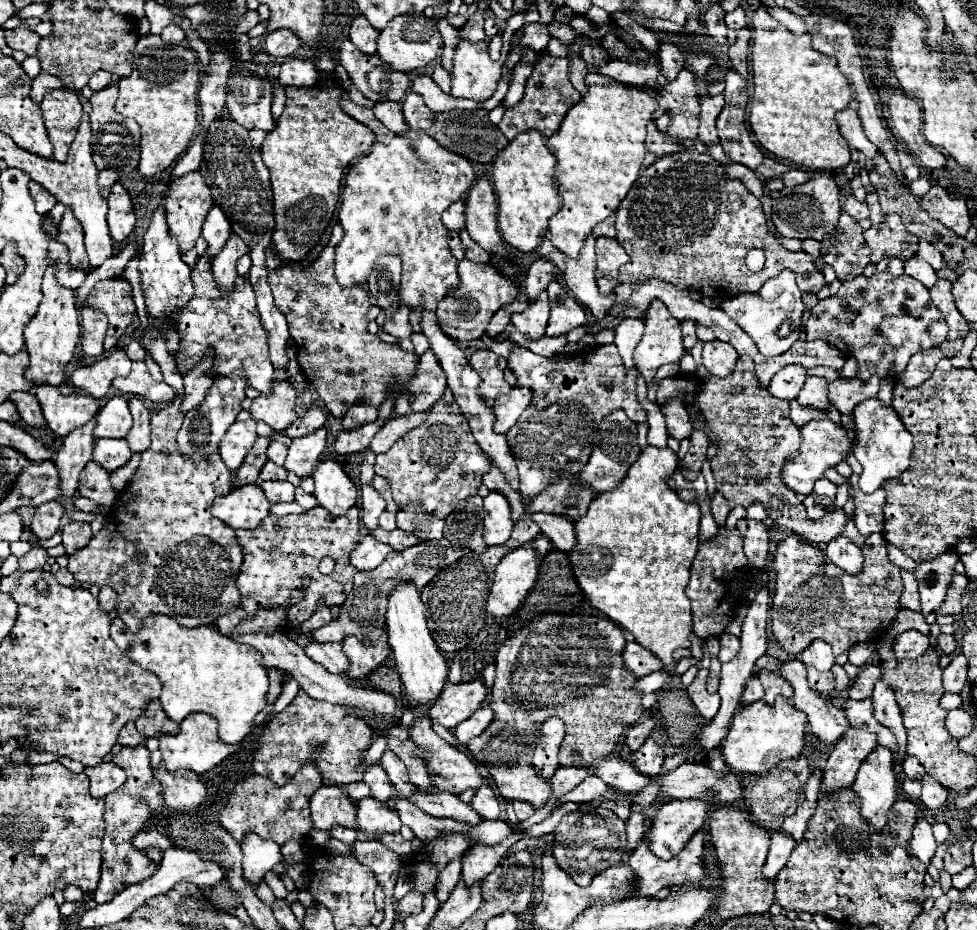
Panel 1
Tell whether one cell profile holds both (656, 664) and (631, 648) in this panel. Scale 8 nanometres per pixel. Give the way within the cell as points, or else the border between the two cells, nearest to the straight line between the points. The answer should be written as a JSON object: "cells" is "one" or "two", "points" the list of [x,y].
{"cells":"one","points":[[640,651]]}

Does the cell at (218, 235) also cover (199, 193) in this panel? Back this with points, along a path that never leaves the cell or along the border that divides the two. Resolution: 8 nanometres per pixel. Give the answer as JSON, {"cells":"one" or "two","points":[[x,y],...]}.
{"cells":"two","points":[[201,236],[204,221],[206,220],[206,217],[208,216],[208,213],[210,212],[210,209],[212,209],[213,205]]}

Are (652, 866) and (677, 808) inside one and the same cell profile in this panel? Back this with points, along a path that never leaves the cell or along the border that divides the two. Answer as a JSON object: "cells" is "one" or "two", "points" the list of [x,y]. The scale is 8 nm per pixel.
{"cells":"two","points":[[645,837],[652,853],[658,859],[668,860],[679,855],[680,851],[683,851],[684,847],[690,842],[690,839],[702,829]]}

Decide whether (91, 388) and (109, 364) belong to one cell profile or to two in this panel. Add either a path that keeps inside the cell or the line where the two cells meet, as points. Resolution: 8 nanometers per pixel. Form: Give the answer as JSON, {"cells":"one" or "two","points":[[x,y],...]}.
{"cells":"one","points":[[94,373]]}

